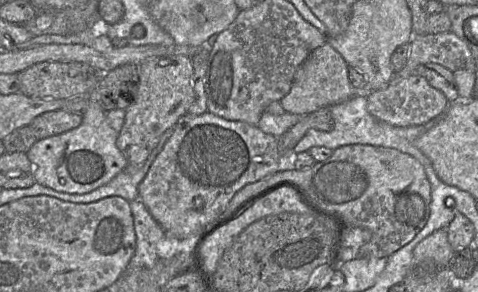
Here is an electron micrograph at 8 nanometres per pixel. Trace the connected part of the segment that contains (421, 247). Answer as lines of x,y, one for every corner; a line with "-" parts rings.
441,228
419,242
413,251
414,263
434,262
446,267
454,249
448,241
446,228

